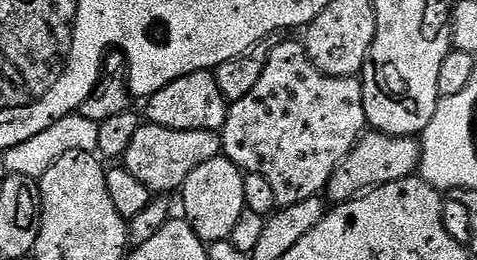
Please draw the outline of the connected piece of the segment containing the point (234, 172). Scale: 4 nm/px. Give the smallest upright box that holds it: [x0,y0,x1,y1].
[182,155,245,243]

